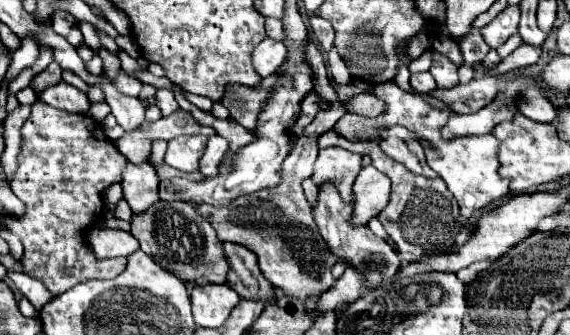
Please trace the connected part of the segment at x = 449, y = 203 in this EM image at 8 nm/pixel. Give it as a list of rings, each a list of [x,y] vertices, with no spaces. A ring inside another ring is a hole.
[[[333,129],[320,137],[318,145],[320,149],[324,149],[324,145],[340,145],[348,151],[370,155],[372,165],[392,181],[390,205],[384,209],[384,213],[380,213],[378,219],[388,237],[396,243],[396,253],[402,257],[402,263],[418,263],[422,257],[446,253],[456,245],[456,235],[464,223],[454,195],[440,177],[428,179],[424,175],[412,175],[412,171],[408,171],[404,165],[386,157],[386,153],[380,153],[376,141],[349,141]]]

